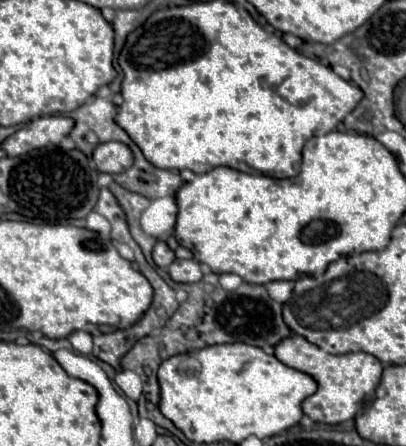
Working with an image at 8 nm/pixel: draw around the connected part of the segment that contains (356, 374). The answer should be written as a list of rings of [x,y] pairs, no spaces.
[[[290,335],[290,337],[282,339],[274,347],[274,355],[276,355],[276,359],[280,359],[280,363],[284,363],[292,369],[298,369],[302,373],[308,373],[318,383],[318,391],[302,401],[302,411],[312,421],[326,423],[326,425],[336,425],[336,423],[352,419],[358,413],[358,409],[362,407],[362,403],[366,403],[374,395],[376,385],[382,377],[382,369],[384,369],[384,365],[368,353],[330,355],[330,353],[322,351],[320,347],[308,343],[300,335]]]

